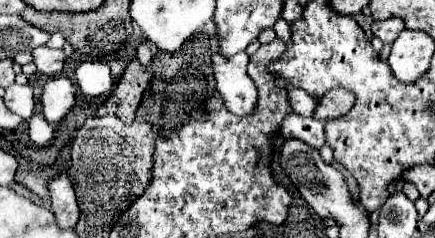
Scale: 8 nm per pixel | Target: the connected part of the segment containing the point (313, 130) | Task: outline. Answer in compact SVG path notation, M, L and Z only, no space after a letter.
M289 114L281 126L283 140L301 140L311 148L319 150L325 144L325 122L317 118L303 118L299 114Z

